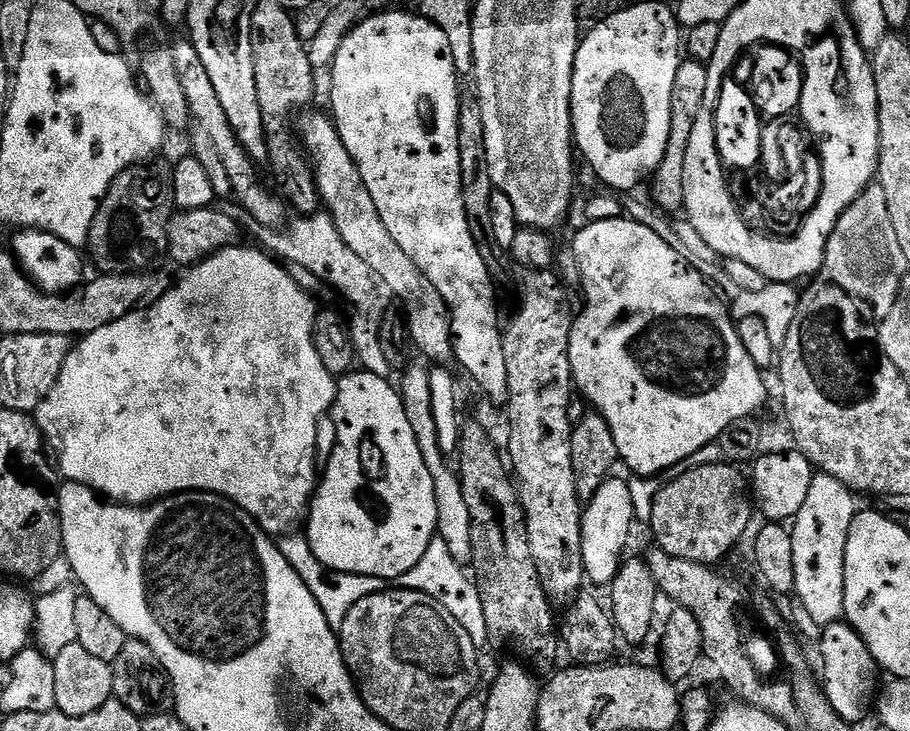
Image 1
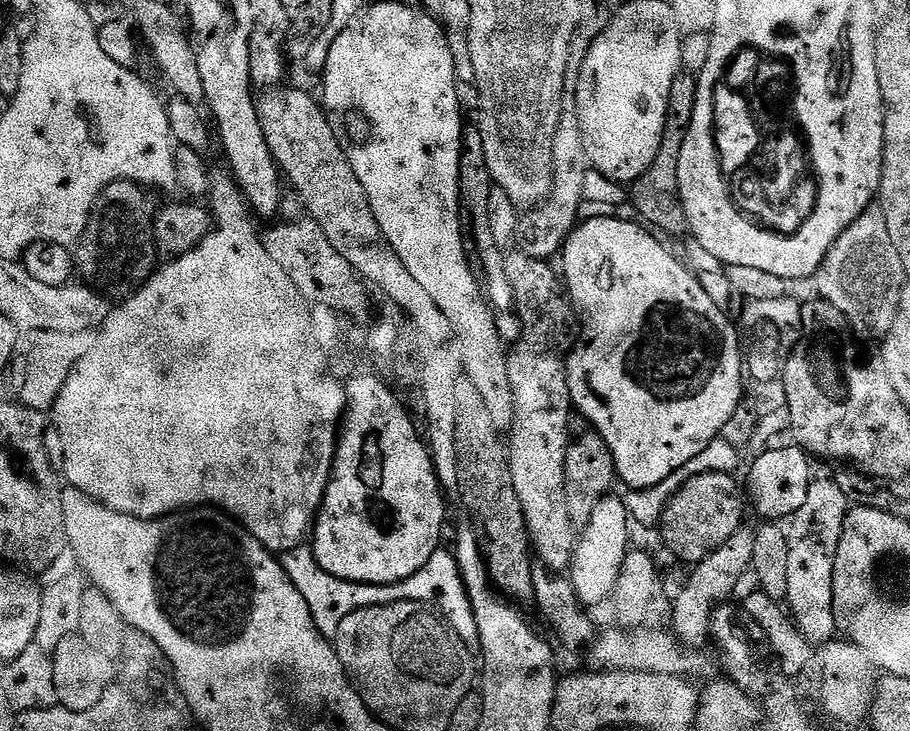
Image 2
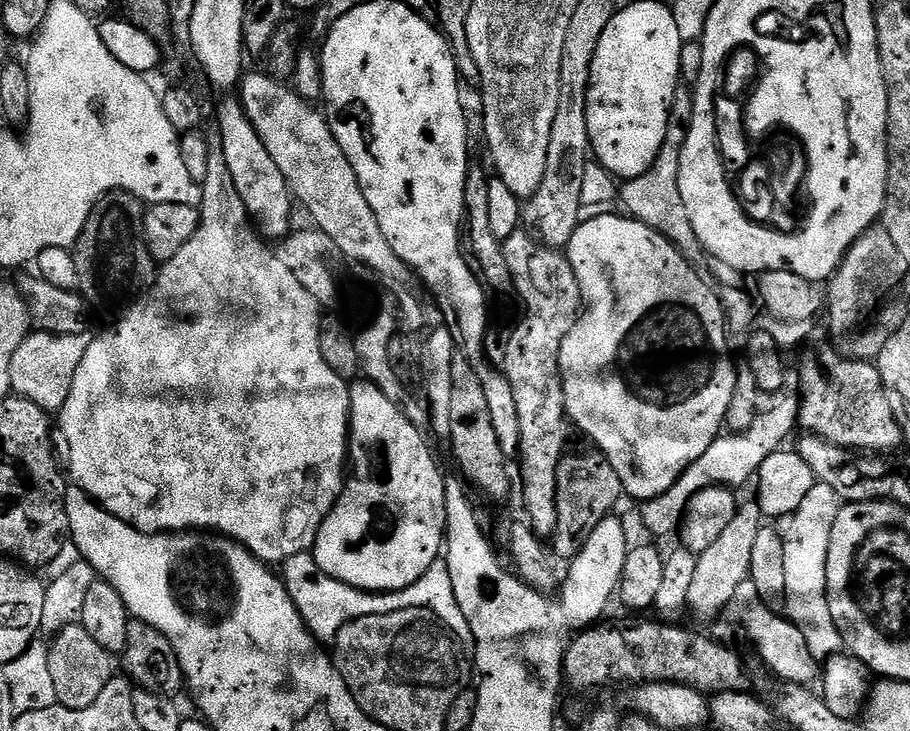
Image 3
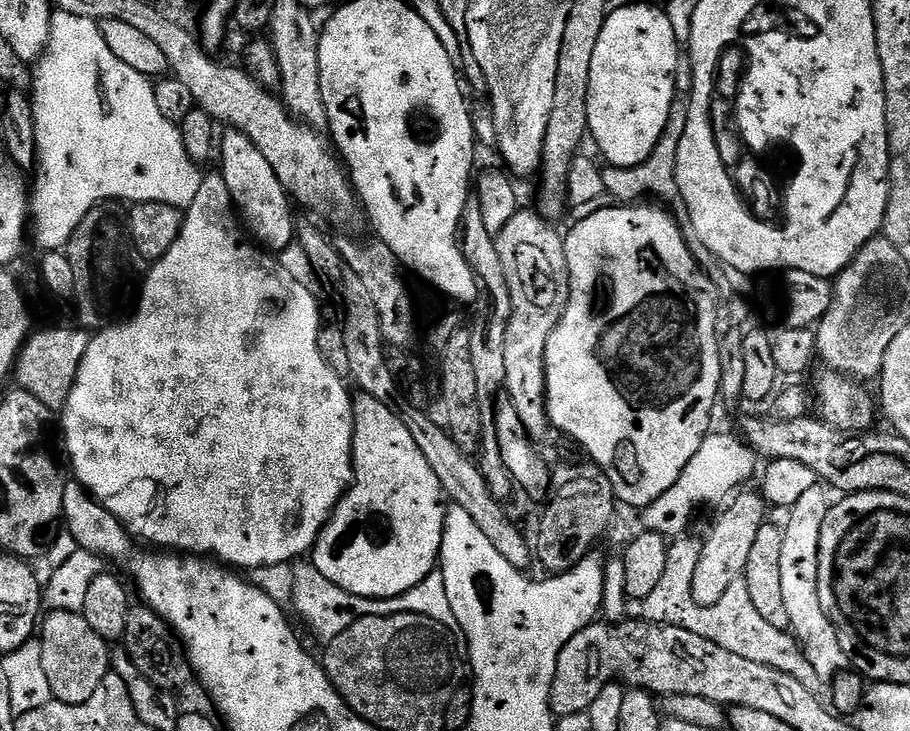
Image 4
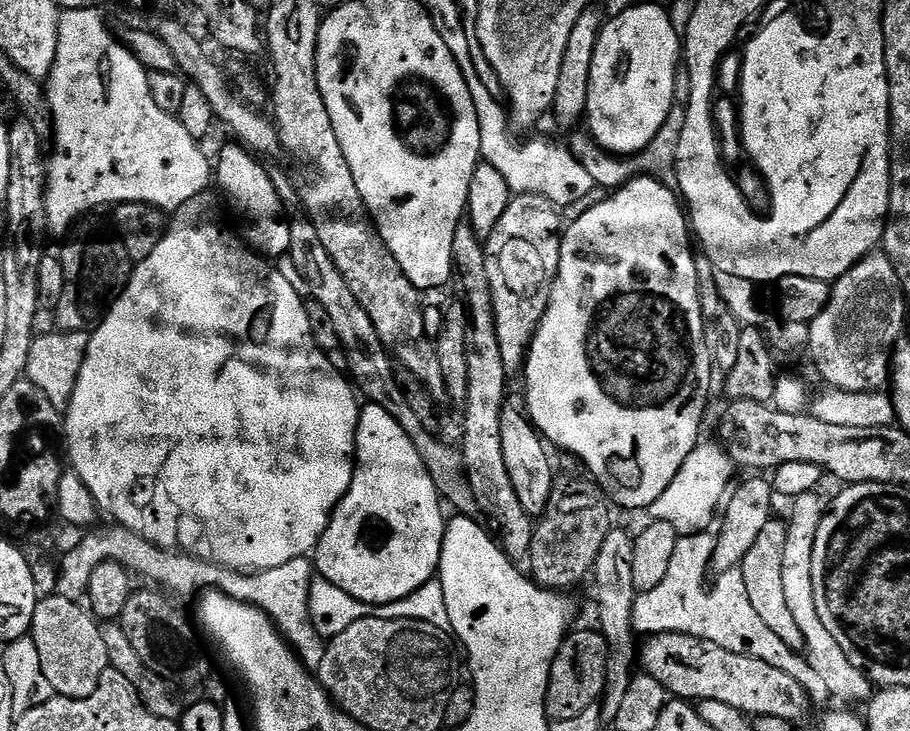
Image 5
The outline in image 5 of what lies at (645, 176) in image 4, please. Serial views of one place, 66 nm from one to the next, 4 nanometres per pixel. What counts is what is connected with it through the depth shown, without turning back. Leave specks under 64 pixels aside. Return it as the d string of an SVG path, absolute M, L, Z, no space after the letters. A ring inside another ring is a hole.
M673 104L668 121L658 130L654 142L645 148L643 152L637 152L635 156L617 156L600 147L587 131L580 130L575 133L570 151L576 159L586 166L590 178L594 178L597 186L605 190L615 190L636 179L637 176L651 176L654 180L661 180L669 186L676 184L676 159L678 158L678 142L682 139L682 126L686 126L686 107Z

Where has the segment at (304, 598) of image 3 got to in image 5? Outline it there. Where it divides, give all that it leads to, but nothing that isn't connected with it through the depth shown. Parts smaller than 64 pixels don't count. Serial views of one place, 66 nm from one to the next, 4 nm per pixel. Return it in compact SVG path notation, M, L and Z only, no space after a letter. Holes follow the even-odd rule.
M317 575L310 586L310 610L312 620L316 623L316 629L325 638L331 638L342 634L342 630L347 630L349 626L354 626L367 616L374 618L410 618L418 622L430 622L430 626L438 626L438 630L452 632L450 622L450 610L446 610L446 594L442 590L439 579L433 578L428 584L423 584L417 592L402 598L398 602L389 604L363 604L361 600L355 600L346 590L338 590L334 582L330 582L326 577Z

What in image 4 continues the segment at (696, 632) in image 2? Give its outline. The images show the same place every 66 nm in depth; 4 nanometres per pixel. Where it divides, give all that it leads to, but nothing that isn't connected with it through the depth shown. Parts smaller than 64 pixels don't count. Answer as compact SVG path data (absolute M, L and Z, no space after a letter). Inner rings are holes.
M748 490L737 491L727 501L728 509L717 518L716 525L713 526L708 537L703 537L700 557L694 566L692 583L692 593L697 604L701 606L714 606L714 602L718 602L718 598L722 598L722 594L730 590L735 580L743 577L758 530L762 530L766 522L767 516L764 515L770 512L769 505L759 491L746 491Z

